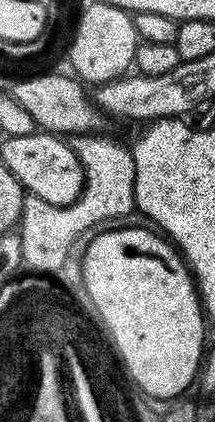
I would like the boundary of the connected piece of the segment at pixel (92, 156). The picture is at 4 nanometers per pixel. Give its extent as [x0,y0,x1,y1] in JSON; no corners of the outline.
[18,132,135,274]

